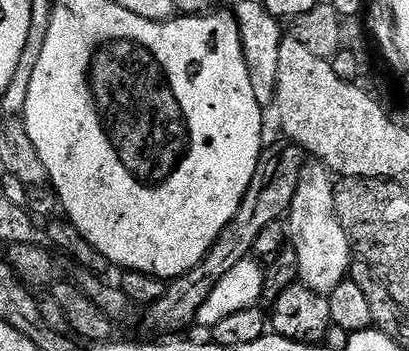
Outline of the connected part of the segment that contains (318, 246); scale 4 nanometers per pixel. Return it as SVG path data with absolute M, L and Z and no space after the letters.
M304 164L293 203L285 217L285 225L290 233L290 248L297 255L299 281L302 284L326 295L333 291L333 287L337 287L337 283L348 280L353 260L351 240L345 235L345 227L341 227L337 219L335 181L322 164Z

